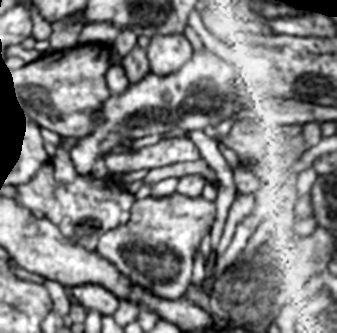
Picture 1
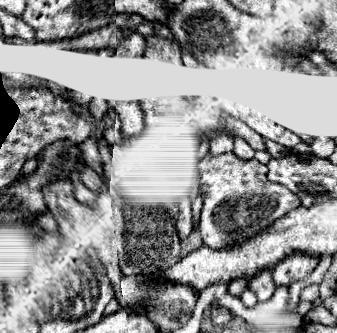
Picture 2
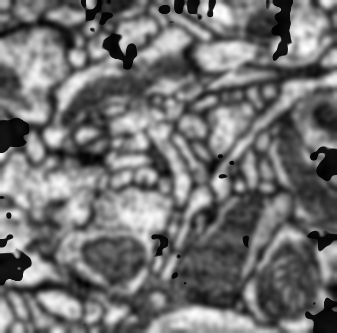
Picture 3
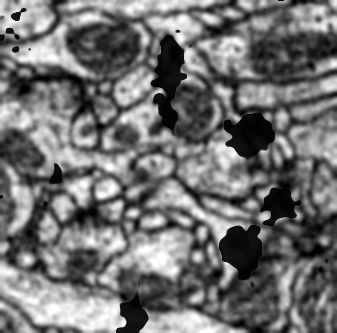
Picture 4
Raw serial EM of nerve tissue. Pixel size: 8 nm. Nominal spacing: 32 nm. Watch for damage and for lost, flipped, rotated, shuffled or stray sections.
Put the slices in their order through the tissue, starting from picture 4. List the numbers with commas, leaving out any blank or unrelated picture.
4, 2, 1, 3

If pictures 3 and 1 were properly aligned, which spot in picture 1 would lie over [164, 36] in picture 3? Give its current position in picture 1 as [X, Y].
[198, 62]

